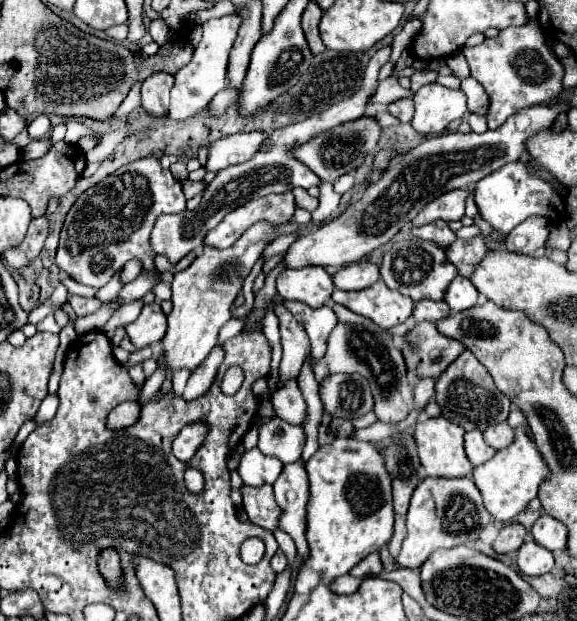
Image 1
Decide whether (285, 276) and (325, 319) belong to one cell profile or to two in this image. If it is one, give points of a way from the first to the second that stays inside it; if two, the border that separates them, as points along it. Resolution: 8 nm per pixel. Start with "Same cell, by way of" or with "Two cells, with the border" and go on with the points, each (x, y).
Two cells, with the border (284, 302), (300, 301), (306, 303), (307, 305), (309, 305), (309, 307), (312, 308), (319, 308), (329, 303)

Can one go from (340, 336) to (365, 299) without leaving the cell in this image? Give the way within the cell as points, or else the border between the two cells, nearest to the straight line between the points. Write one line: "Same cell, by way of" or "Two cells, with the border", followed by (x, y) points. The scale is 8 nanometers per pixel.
Two cells, with the border (331, 303), (335, 302), (343, 305), (343, 307), (350, 309), (353, 313), (371, 319), (381, 329), (389, 331)

